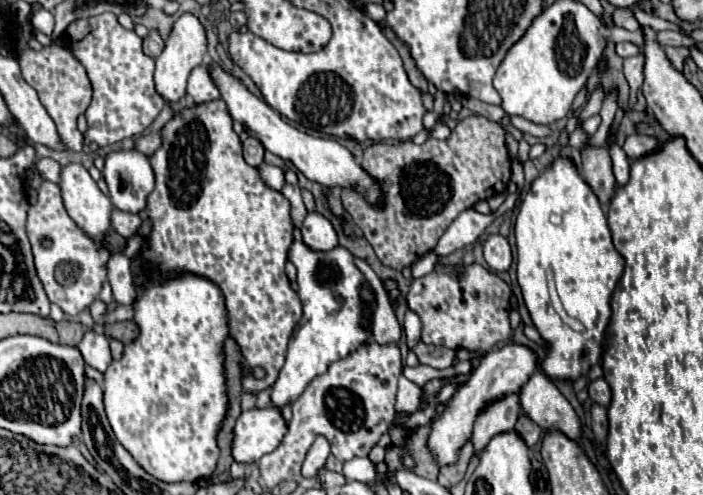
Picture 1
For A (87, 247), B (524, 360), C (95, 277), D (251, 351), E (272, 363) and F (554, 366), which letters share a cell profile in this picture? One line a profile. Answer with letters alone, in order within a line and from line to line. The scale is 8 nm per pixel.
A C
B
D E
F

